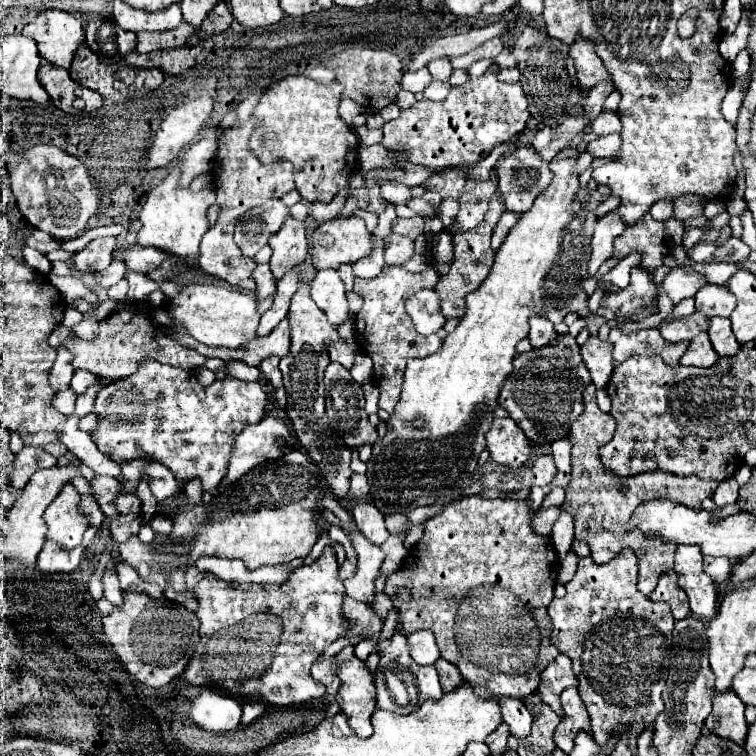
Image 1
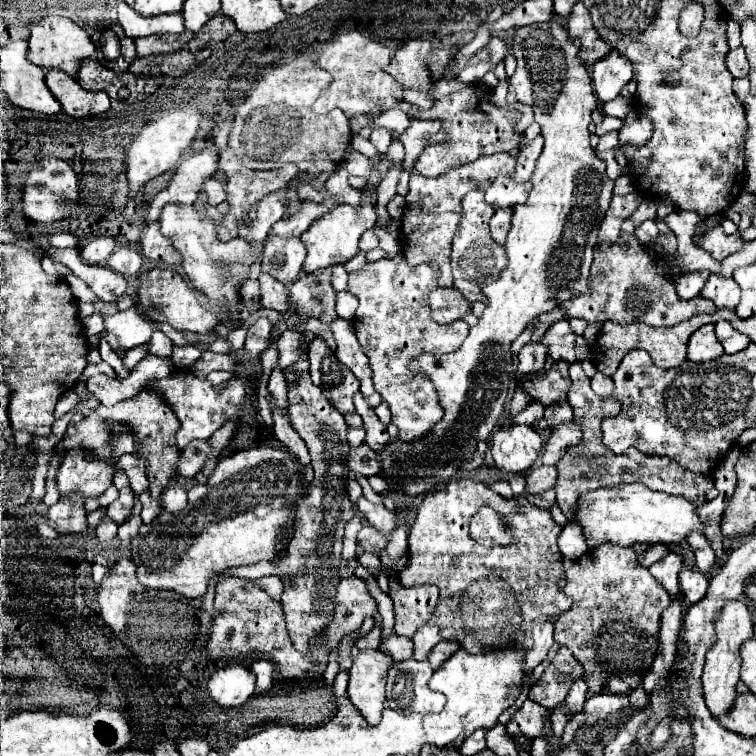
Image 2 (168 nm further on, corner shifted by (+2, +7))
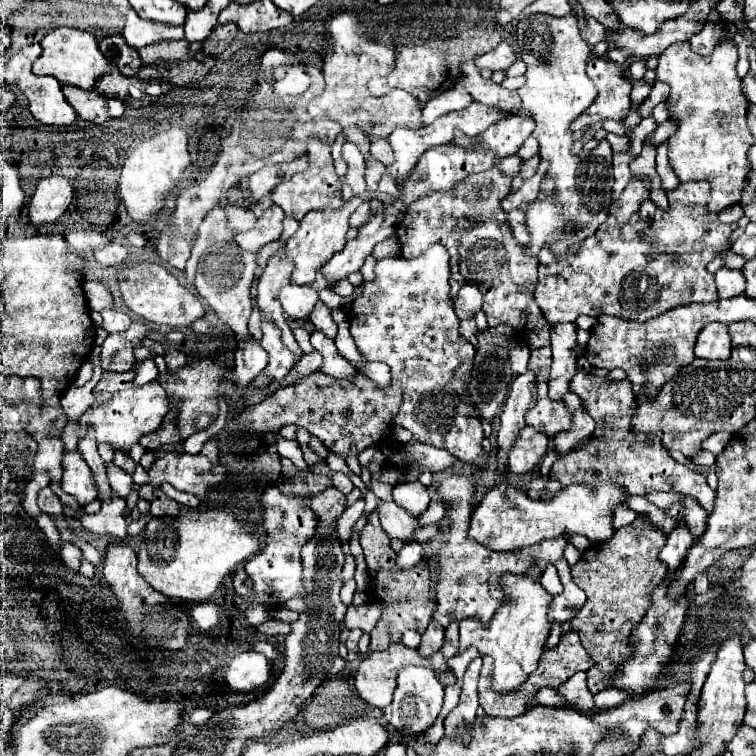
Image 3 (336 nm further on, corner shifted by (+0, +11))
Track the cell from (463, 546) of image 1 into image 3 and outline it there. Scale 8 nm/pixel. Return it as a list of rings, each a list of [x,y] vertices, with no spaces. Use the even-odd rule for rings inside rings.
[[[450,474],[438,486],[432,488],[432,496],[440,498],[448,510],[448,538],[438,548],[438,554],[436,554],[438,572],[434,574],[436,576],[436,598],[438,598],[438,604],[434,610],[434,620],[438,624],[442,624],[446,628],[448,624],[462,622],[466,618],[474,618],[480,624],[490,624],[488,620],[492,620],[496,608],[502,606],[502,602],[506,602],[506,594],[500,584],[500,578],[506,572],[526,574],[532,566],[536,566],[544,572],[546,566],[550,566],[550,564],[554,564],[558,568],[560,582],[564,586],[564,592],[552,596],[552,602],[548,606],[550,624],[554,624],[554,622],[564,624],[566,620],[572,620],[578,614],[586,596],[574,584],[574,580],[570,576],[570,566],[564,558],[564,548],[568,544],[566,536],[558,536],[548,542],[538,542],[530,548],[518,548],[514,552],[494,552],[494,550],[484,548],[476,540],[470,540],[470,536],[468,536],[468,522],[470,522],[470,516],[474,510],[472,502],[476,496],[476,488],[470,478],[466,478],[462,474]]]

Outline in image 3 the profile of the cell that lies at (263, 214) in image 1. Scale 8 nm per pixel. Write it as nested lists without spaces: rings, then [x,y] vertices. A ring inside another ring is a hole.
[[[276,204],[266,208],[250,232],[236,234],[236,242],[246,250],[260,250],[264,244],[278,240],[278,236],[282,234],[282,218],[284,212]]]

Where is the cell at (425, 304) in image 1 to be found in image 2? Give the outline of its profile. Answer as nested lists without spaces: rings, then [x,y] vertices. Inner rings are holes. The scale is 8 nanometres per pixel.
[[[436,288],[430,294],[430,308],[438,324],[450,324],[470,314],[472,304],[456,288]]]

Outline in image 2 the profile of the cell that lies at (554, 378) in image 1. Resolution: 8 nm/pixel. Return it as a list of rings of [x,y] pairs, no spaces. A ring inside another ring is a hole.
[[[560,360],[554,362],[552,368],[548,372],[540,372],[540,376],[532,376],[532,378],[524,378],[520,380],[520,384],[524,386],[524,390],[534,398],[540,400],[544,406],[554,404],[562,394],[568,392],[568,388],[572,386],[568,372],[568,362]]]

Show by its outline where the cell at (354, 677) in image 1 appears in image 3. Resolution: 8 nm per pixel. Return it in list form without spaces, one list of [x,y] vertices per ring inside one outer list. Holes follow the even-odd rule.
[[[396,642],[396,644],[390,644],[388,650],[384,650],[384,652],[370,652],[366,658],[362,658],[362,662],[360,662],[360,666],[358,666],[356,674],[354,674],[354,686],[356,686],[358,694],[360,694],[360,698],[366,700],[374,708],[386,708],[392,702],[392,690],[396,688],[398,668],[410,666],[410,664],[414,664],[414,666],[426,666],[426,668],[432,668],[436,672],[448,670],[440,652],[436,652],[430,658],[422,658],[416,650],[406,648],[404,644]]]

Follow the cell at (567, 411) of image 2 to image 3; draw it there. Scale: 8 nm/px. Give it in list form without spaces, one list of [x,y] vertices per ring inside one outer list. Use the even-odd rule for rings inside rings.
[[[556,324],[552,326],[552,372],[548,380],[550,400],[564,400],[568,384],[576,372],[576,326]]]

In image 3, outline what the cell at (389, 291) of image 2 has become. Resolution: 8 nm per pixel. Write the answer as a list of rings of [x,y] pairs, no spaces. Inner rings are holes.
[[[434,244],[430,246],[422,256],[418,258],[412,258],[412,260],[406,260],[406,258],[384,258],[384,260],[378,260],[376,262],[376,268],[374,268],[374,280],[370,282],[364,282],[360,288],[362,292],[354,298],[354,304],[352,304],[352,312],[350,312],[350,332],[352,332],[352,338],[356,342],[356,348],[360,350],[360,354],[368,360],[368,362],[384,362],[390,366],[390,372],[392,372],[392,380],[398,382],[402,386],[402,404],[400,404],[400,410],[394,418],[394,424],[406,428],[412,432],[412,436],[424,444],[430,444],[434,448],[444,448],[448,452],[452,452],[456,458],[460,458],[462,462],[468,462],[468,464],[476,464],[476,466],[484,466],[486,464],[486,454],[482,452],[482,440],[484,440],[484,434],[482,434],[482,426],[478,422],[478,418],[474,416],[474,408],[470,404],[470,396],[466,392],[466,384],[470,380],[470,370],[472,370],[472,358],[474,358],[474,346],[464,340],[458,332],[458,326],[460,326],[460,320],[458,316],[454,316],[454,310],[452,310],[452,302],[450,302],[450,284],[448,284],[448,276],[450,276],[450,266],[448,266],[448,252],[446,248],[442,248],[440,244]]]

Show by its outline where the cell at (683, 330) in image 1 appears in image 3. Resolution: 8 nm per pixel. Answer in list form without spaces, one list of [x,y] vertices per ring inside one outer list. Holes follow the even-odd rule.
[[[708,182],[680,184],[668,194],[670,208],[662,222],[636,222],[618,226],[614,216],[588,236],[568,260],[554,258],[542,248],[538,268],[536,304],[550,324],[576,322],[580,314],[612,314],[624,320],[646,322],[662,312],[692,302],[718,300],[714,280],[708,280],[706,264],[714,260],[728,244],[732,228],[718,220],[718,214],[706,212]]]

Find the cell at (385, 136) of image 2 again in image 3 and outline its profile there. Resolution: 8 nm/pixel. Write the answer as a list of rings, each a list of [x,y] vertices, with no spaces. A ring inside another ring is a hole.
[[[379,139],[371,143],[370,153],[386,167],[394,162],[394,153],[388,140]]]

